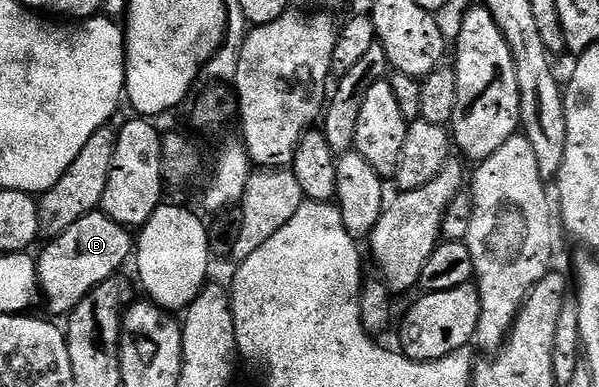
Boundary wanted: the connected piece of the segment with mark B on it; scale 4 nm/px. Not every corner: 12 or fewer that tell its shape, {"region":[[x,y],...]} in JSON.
{"region":[[101,210],[38,253],[39,291],[66,317],[131,256]]}

